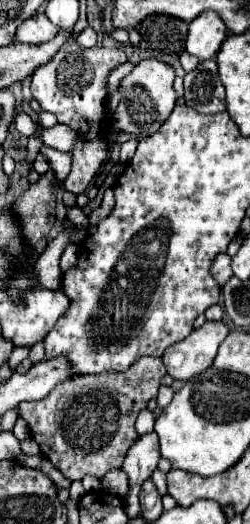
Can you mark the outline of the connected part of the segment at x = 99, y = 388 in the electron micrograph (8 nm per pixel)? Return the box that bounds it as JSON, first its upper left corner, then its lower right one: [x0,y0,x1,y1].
[17,358,165,480]

